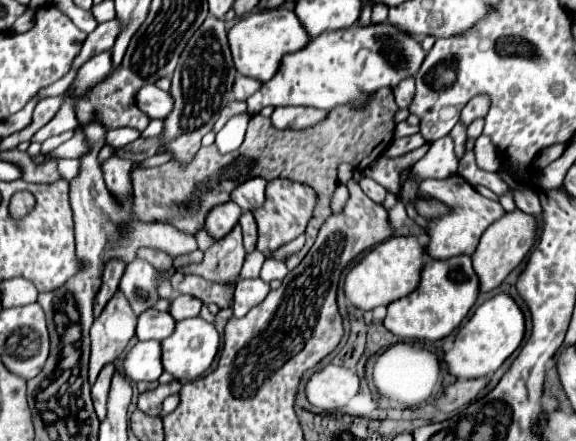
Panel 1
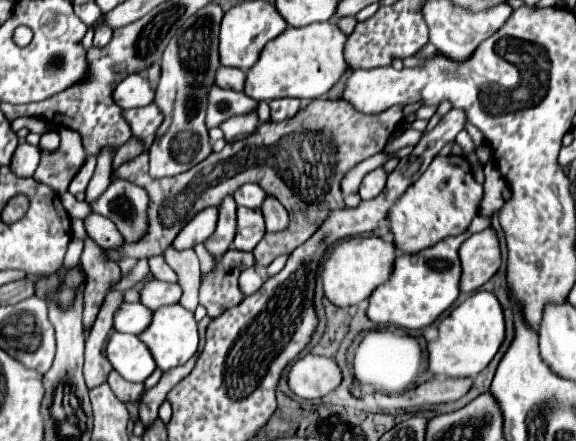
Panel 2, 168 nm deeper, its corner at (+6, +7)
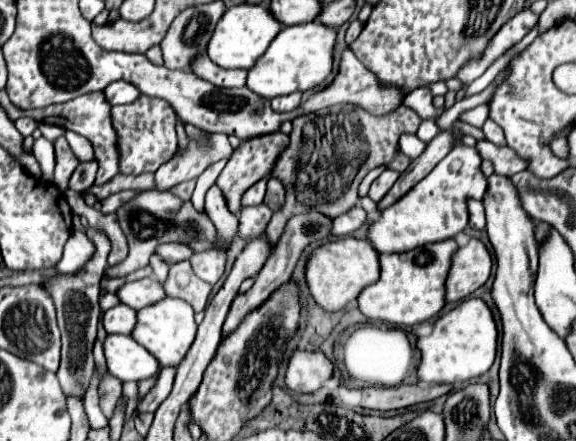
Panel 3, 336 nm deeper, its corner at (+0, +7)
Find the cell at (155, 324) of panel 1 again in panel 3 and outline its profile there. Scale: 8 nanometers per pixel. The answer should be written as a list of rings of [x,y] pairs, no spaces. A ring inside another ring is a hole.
[[[117,304],[115,308],[103,314],[103,328],[107,334],[129,334],[135,326],[135,310],[127,308],[125,304]]]

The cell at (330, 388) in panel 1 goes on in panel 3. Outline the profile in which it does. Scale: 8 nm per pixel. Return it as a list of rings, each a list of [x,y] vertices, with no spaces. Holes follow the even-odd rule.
[[[295,350],[285,370],[285,384],[295,392],[315,392],[331,374],[333,364],[323,352]]]

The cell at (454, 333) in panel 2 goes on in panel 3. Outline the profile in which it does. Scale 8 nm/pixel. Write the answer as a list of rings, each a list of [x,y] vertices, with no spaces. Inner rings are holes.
[[[481,298],[463,300],[453,310],[439,316],[433,324],[433,332],[417,338],[415,346],[421,352],[421,362],[417,368],[419,382],[457,384],[481,376],[491,368],[497,352],[497,328],[489,306]]]

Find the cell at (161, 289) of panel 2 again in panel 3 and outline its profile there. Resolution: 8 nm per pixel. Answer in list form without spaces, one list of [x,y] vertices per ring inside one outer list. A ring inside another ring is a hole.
[[[151,276],[135,280],[135,282],[127,282],[115,294],[117,294],[117,298],[119,298],[121,304],[127,304],[133,310],[145,308],[149,304],[159,302],[159,298],[161,300],[165,298],[163,286],[155,278],[151,278]]]

